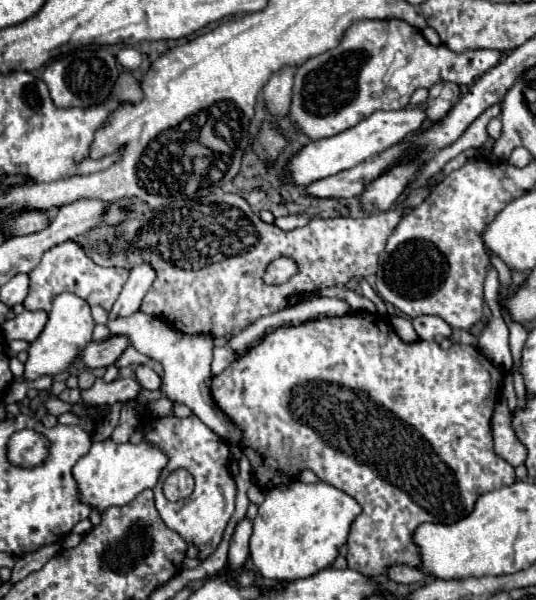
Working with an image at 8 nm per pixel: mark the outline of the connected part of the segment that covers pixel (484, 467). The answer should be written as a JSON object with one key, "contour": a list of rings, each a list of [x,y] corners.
{"contour":[[[362,311],[362,313],[348,313],[342,317],[314,319],[298,327],[278,327],[276,331],[264,335],[256,347],[252,347],[246,355],[236,359],[224,373],[212,377],[210,393],[216,405],[220,407],[220,411],[226,413],[242,429],[240,445],[252,463],[256,485],[262,491],[270,491],[280,483],[290,483],[298,479],[298,473],[302,469],[312,469],[318,475],[318,479],[334,485],[336,489],[342,489],[344,493],[348,493],[360,503],[362,515],[358,515],[358,519],[350,527],[346,561],[348,561],[348,569],[360,571],[368,577],[376,577],[376,575],[384,575],[392,565],[408,565],[408,567],[420,565],[420,549],[412,541],[412,535],[422,523],[452,525],[472,513],[474,503],[480,495],[500,489],[504,485],[512,485],[516,481],[514,467],[494,453],[492,427],[490,427],[494,405],[500,399],[502,379],[504,379],[504,373],[500,373],[496,365],[492,365],[482,353],[478,353],[476,347],[454,343],[450,349],[444,351],[440,349],[438,343],[428,343],[428,341],[404,343],[382,317],[378,325],[376,313]]]}

